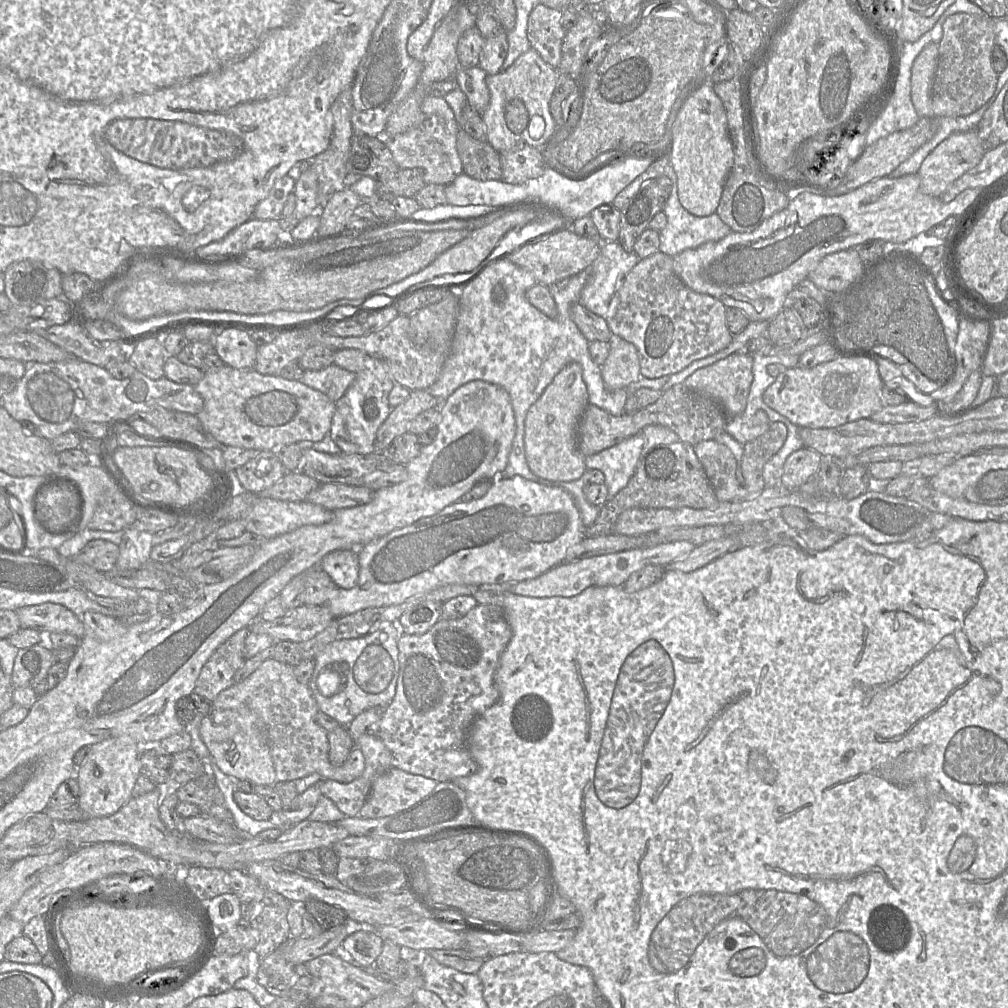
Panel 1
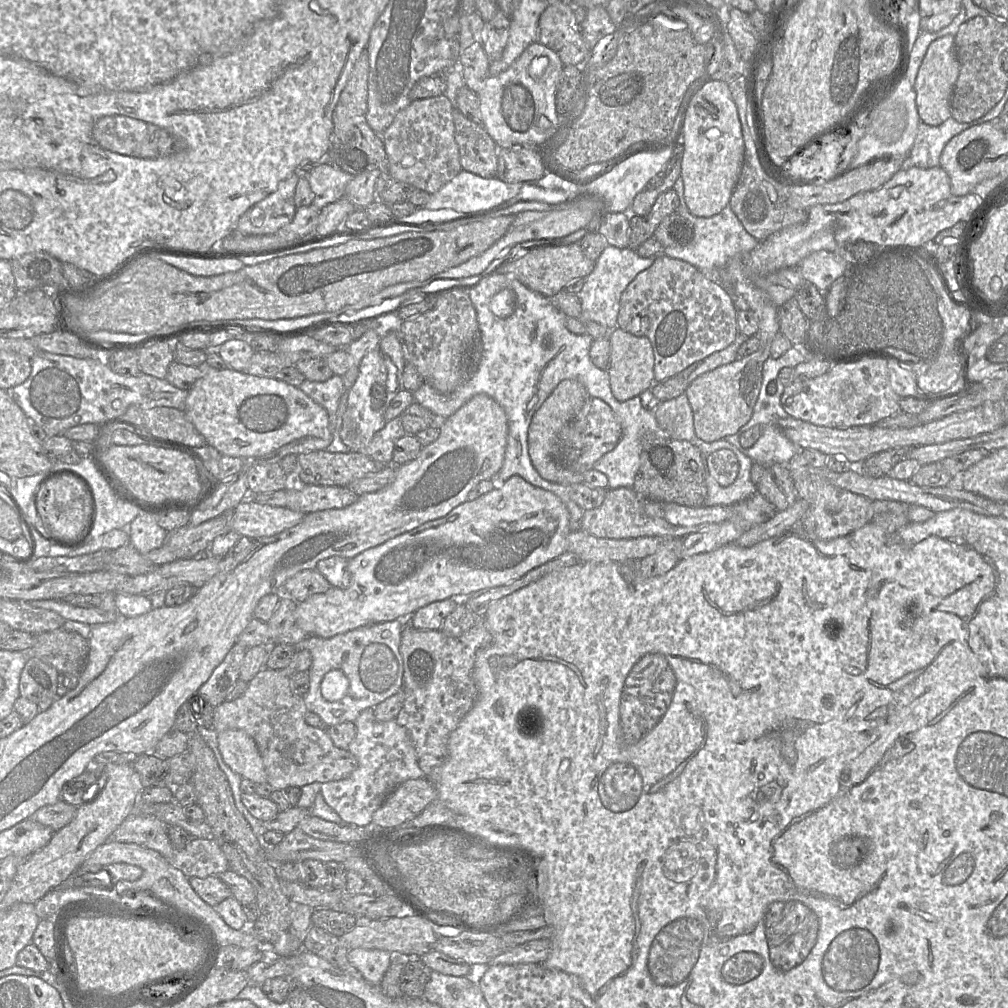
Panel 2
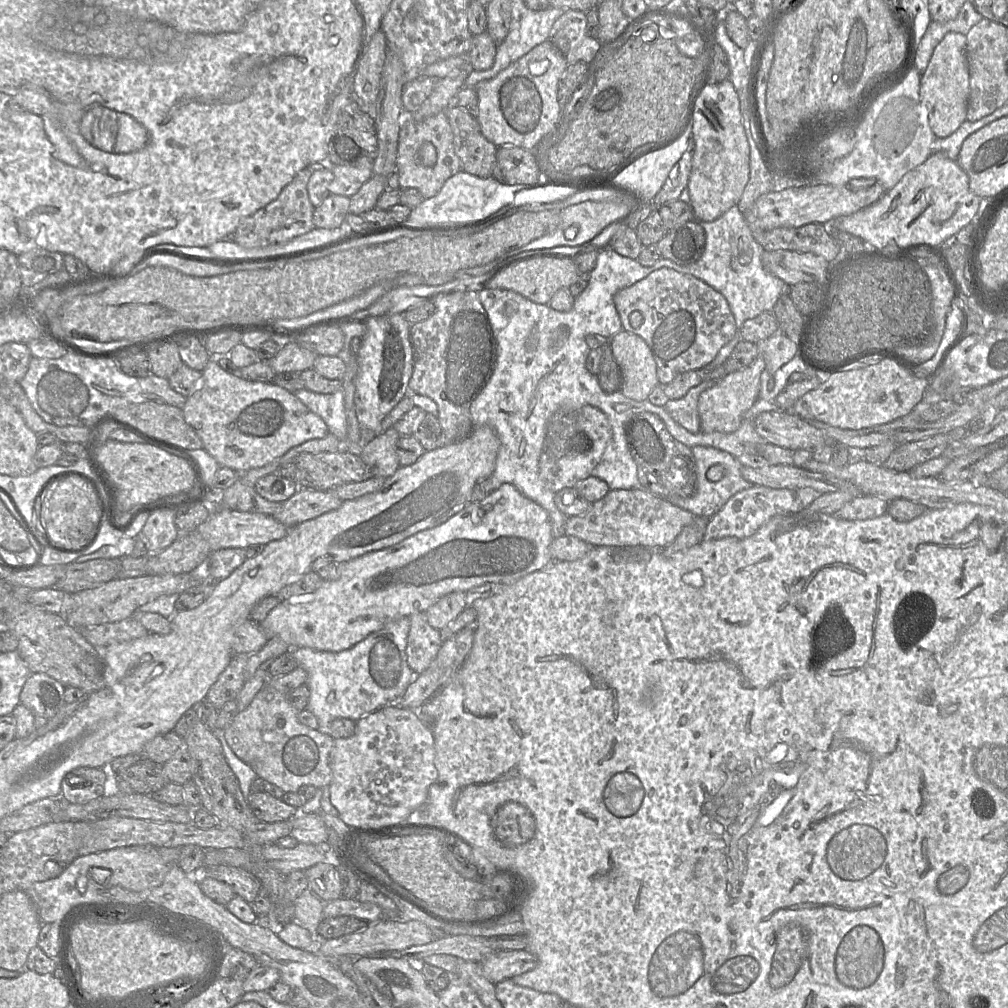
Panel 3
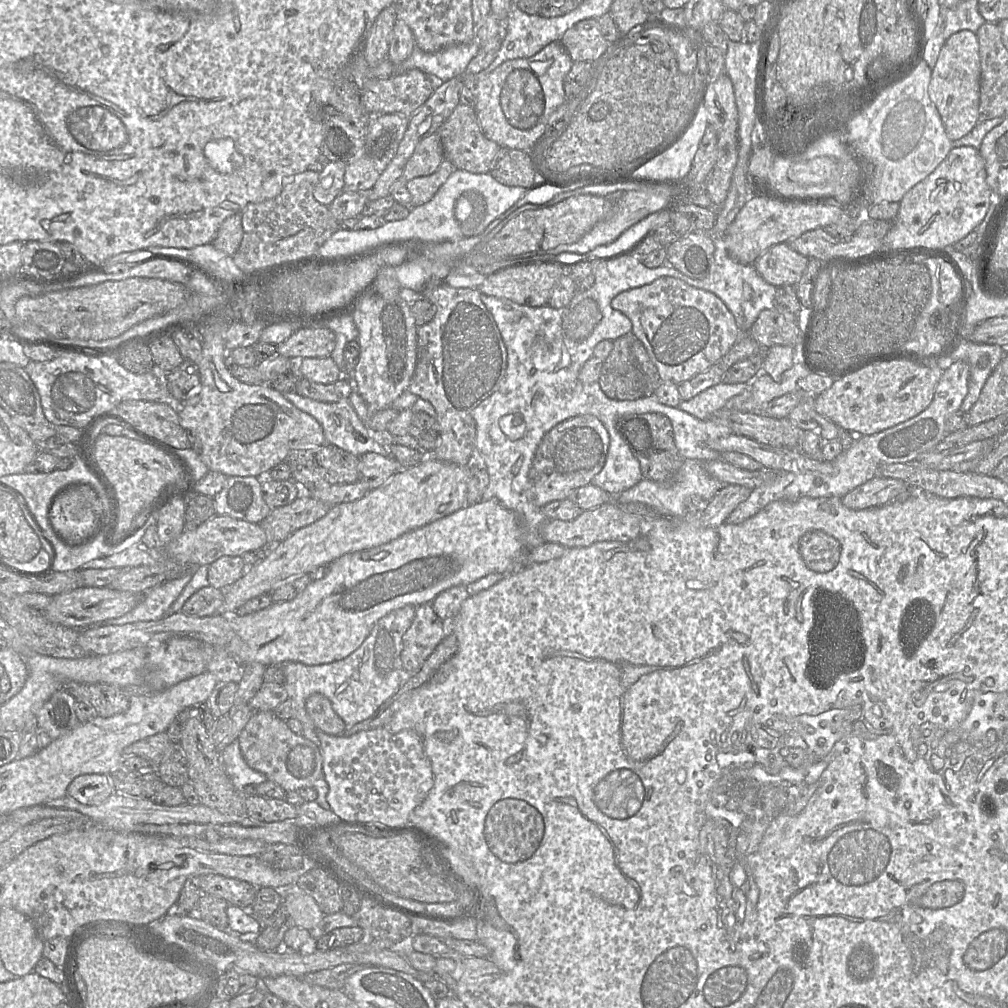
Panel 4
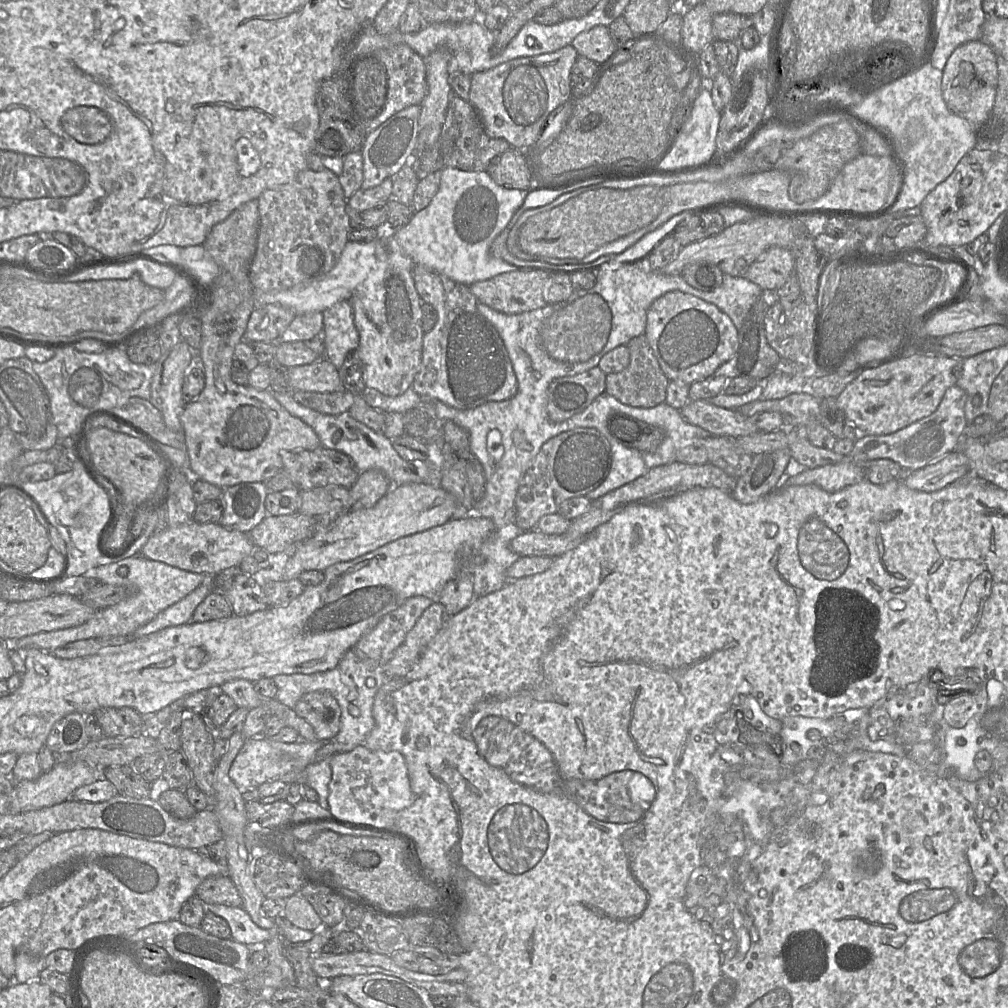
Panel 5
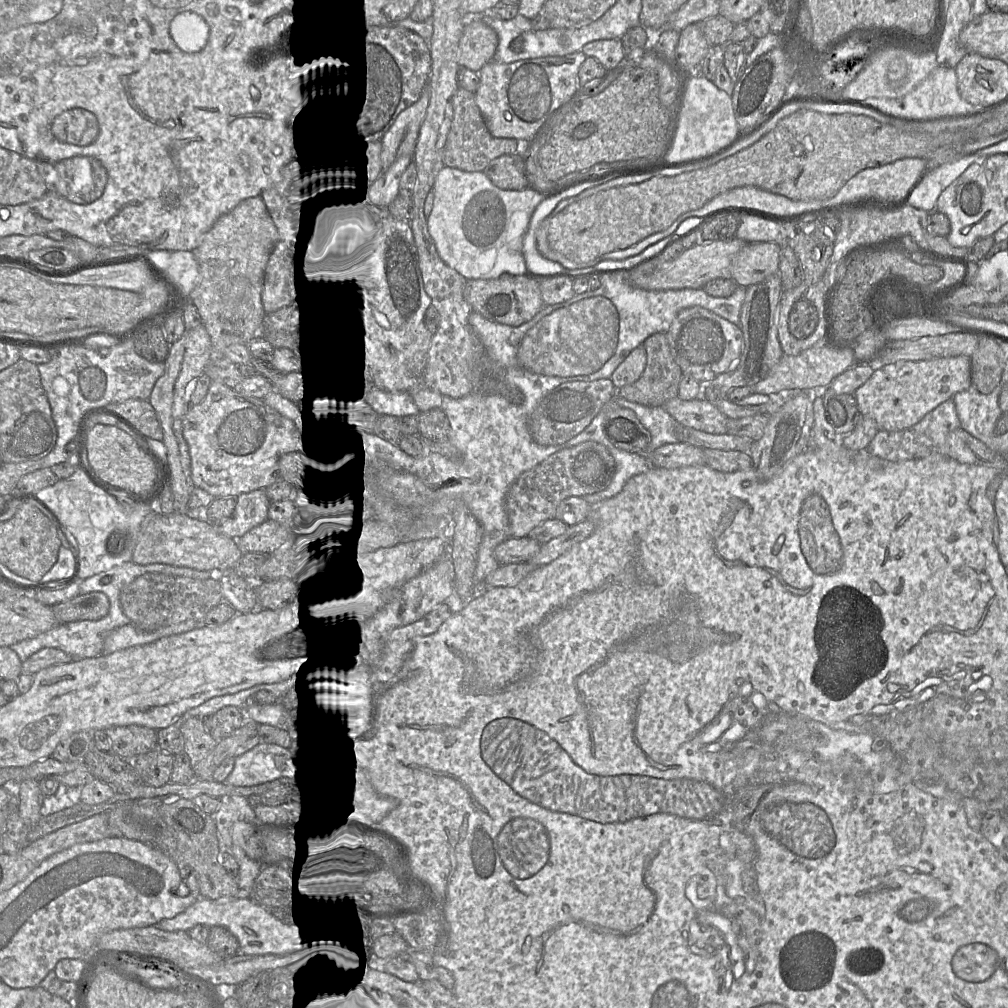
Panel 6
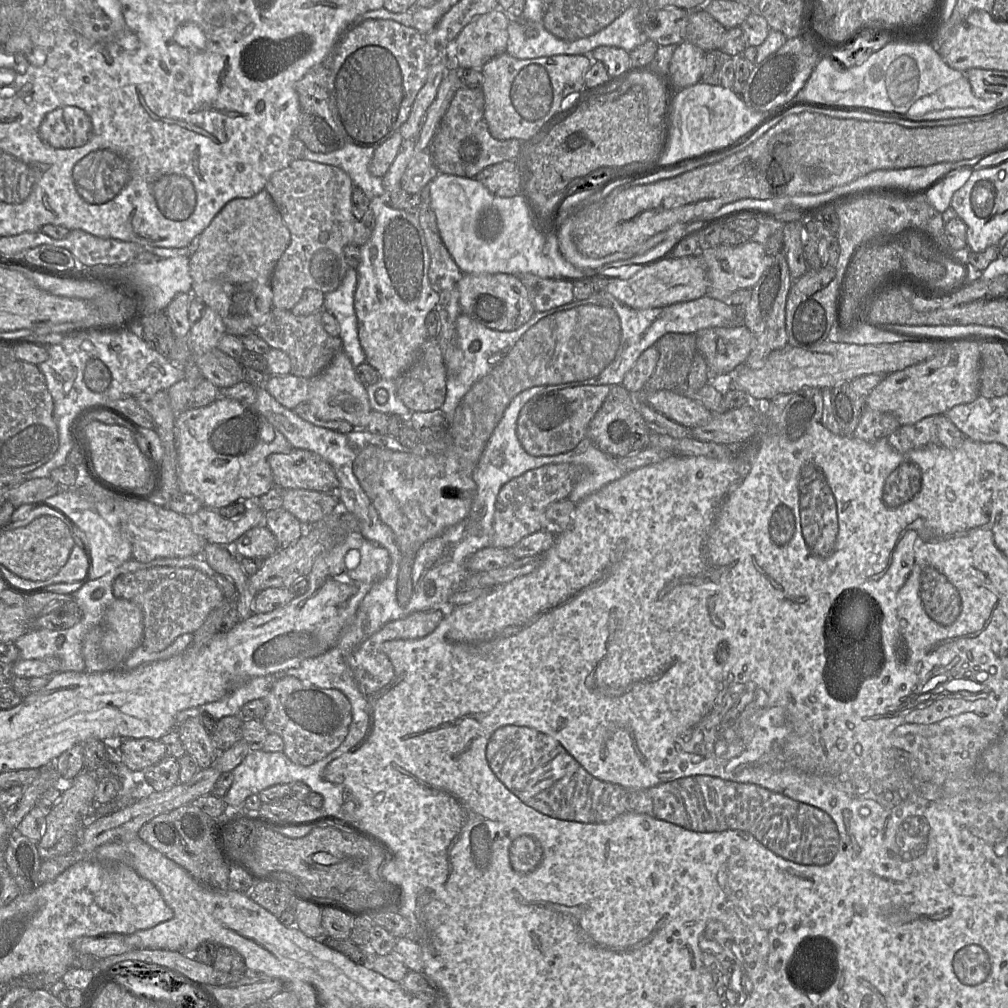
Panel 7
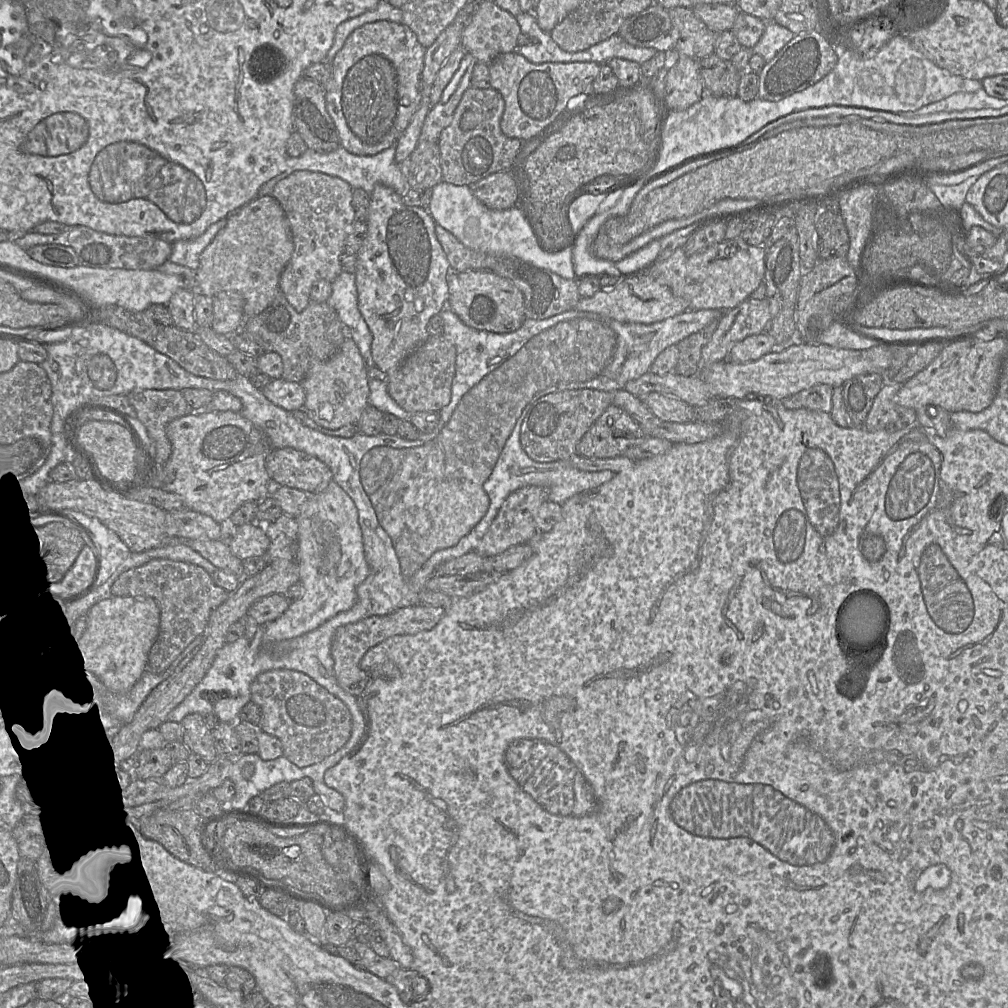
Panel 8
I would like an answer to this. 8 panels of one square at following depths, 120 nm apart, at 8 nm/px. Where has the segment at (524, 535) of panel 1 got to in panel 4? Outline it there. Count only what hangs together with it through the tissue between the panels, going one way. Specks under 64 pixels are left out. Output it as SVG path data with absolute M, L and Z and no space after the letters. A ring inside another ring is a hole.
M490 499L487 501L481 501L477 504L467 505L447 517L407 532L386 544L346 554L338 558L329 565L328 572L322 579L311 581L305 590L293 600L274 602L271 606L260 611L244 616L233 616L234 636L224 648L242 665L251 662L259 662L266 667L271 665L282 665L286 662L300 662L305 665L320 665L342 660L361 646L379 619L388 613L407 605L419 606L421 604L431 603L441 592L454 586L467 586L468 584L491 574L507 574L511 571L521 569L524 566L525 561L526 549L523 540L522 523L516 513L504 507L497 499Z

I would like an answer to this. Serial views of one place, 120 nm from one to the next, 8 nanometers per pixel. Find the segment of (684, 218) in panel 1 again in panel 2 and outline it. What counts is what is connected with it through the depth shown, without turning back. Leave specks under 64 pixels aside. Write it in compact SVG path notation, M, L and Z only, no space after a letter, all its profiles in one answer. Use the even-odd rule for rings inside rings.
M681 176L676 180L673 189L680 200L677 213L692 224L694 235L691 242L687 245L664 247L662 254L674 259L683 260L701 272L711 272L714 269L724 266L729 259L736 255L748 254L758 245L759 242L747 232L729 205L712 217L697 217L690 213L687 208L684 198L684 184Z

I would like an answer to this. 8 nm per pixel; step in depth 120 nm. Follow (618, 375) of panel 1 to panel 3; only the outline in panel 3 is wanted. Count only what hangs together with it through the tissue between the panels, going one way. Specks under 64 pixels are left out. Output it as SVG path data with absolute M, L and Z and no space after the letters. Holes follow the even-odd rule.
M622 329L609 342L622 374L620 391L636 401L648 399L659 380L655 359L645 340Z

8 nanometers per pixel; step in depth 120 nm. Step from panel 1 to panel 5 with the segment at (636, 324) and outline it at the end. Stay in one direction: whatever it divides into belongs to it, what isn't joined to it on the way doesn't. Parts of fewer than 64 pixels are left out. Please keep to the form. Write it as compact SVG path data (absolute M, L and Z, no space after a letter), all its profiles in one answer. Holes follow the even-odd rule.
M681 291L667 292L651 304L644 335L666 377L687 385L712 375L735 354L739 342L739 330L726 313Z

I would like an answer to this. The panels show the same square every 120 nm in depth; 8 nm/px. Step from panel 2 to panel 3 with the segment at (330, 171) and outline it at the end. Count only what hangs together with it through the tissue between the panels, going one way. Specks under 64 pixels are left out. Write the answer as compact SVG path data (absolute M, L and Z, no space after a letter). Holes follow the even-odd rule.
M332 166L334 179L329 186L330 195L341 195L348 198L373 177L372 166Z

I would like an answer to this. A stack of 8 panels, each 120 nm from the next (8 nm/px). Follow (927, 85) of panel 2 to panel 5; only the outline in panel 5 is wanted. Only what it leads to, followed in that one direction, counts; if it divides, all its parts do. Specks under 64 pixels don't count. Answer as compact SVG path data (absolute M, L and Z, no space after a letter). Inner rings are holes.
M983 40L966 42L952 52L942 72L942 96L948 109L955 115L966 119L972 125L973 130L975 130L986 120L993 109L998 83L996 53Z

